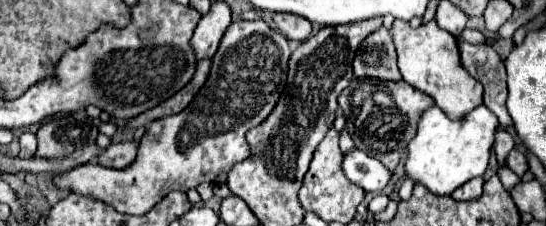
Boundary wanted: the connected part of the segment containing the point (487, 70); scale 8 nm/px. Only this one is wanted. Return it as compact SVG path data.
M459 42L461 62L463 66L479 78L479 82L485 88L483 104L499 118L501 124L505 124L507 130L511 130L511 118L507 116L505 100L507 100L507 74L503 58L495 52L493 46L473 46L469 42Z

